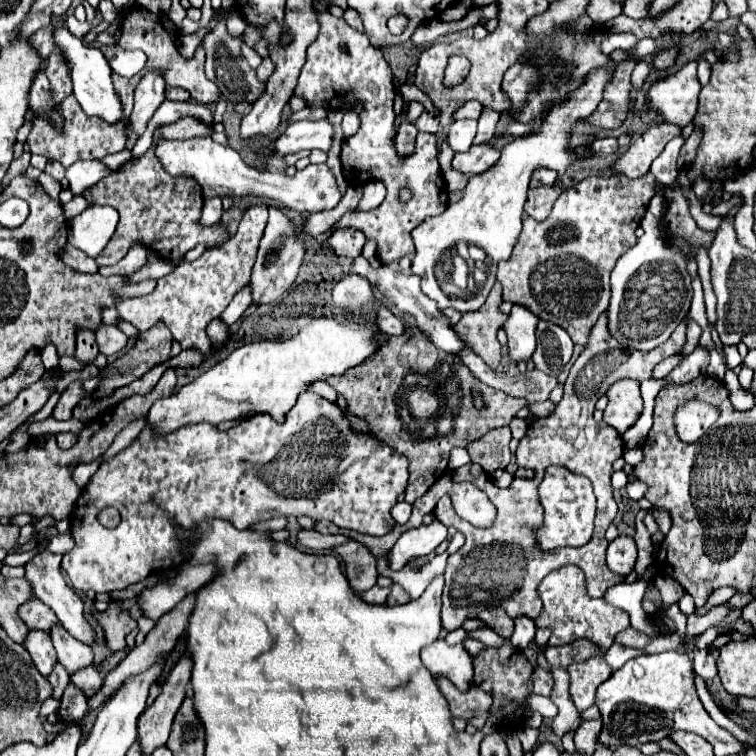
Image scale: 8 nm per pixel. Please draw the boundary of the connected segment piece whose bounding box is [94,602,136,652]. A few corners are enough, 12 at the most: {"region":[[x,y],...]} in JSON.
{"region":[[110,602],[94,612],[106,632],[108,648],[124,650],[136,628],[130,612]]}

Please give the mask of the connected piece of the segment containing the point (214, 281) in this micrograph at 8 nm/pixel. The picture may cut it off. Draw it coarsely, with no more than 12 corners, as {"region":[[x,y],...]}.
{"region":[[266,204],[182,262],[148,296],[118,298],[140,332],[164,322],[208,354],[206,326],[250,282]]}

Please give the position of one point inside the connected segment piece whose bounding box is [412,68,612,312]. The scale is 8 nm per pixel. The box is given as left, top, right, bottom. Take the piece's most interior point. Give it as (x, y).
(489, 214)

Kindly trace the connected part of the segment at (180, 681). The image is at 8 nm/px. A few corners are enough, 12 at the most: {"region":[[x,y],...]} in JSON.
{"region":[[188,654],[140,716],[144,754],[166,744],[192,674]]}

